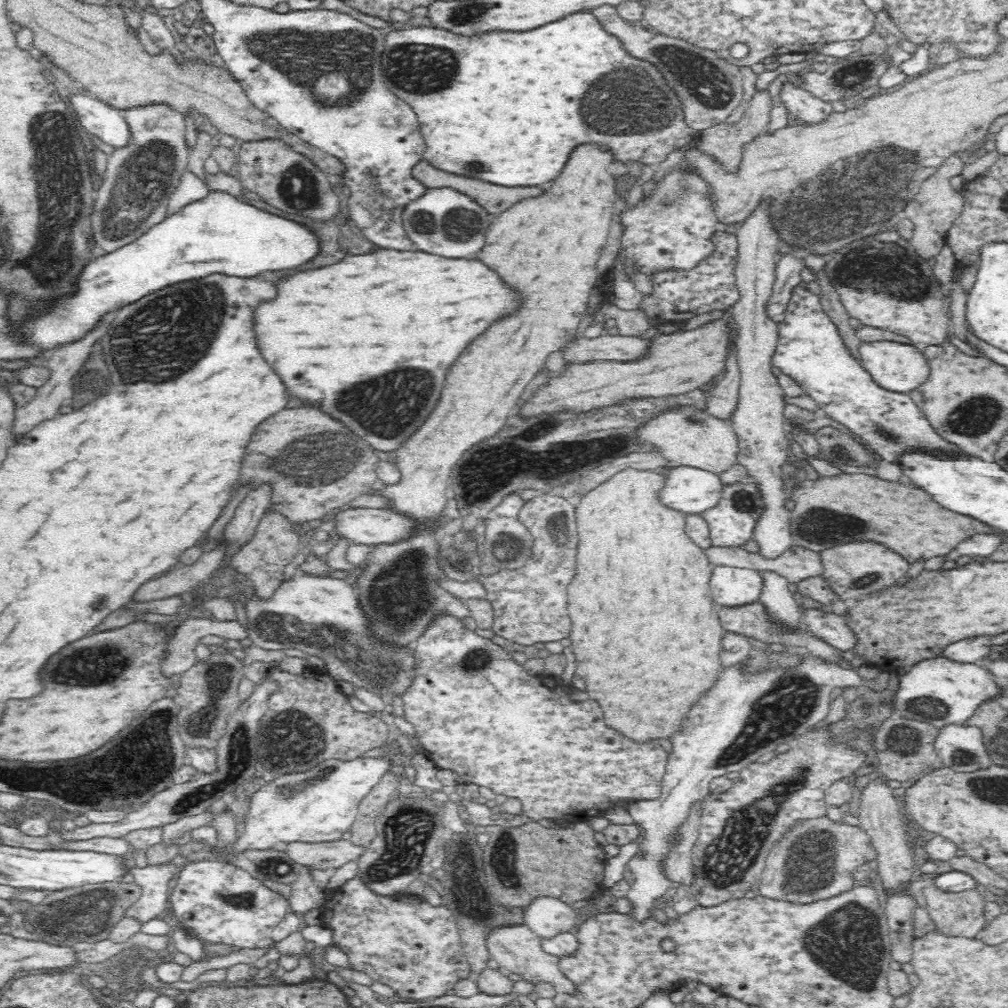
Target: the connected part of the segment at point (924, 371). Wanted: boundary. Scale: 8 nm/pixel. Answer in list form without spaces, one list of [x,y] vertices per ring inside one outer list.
[[[878,341],[862,343],[859,346],[861,365],[871,374],[871,377],[886,390],[910,393],[923,385],[930,376],[930,365],[922,348],[910,343],[894,341]]]

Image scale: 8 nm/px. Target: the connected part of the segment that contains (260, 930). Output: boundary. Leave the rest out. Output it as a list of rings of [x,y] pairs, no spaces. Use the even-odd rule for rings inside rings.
[[[222,858],[218,861],[203,860],[181,863],[176,886],[171,889],[169,898],[178,924],[191,929],[198,938],[210,943],[220,943],[240,948],[264,948],[272,941],[272,929],[277,926],[289,912],[287,899],[282,894],[268,889],[249,872]]]

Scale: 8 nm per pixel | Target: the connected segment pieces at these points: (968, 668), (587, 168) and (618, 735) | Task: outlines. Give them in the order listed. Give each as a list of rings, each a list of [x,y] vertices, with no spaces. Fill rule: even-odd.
[[[944,658],[924,660],[908,668],[908,674],[901,675],[896,690],[896,702],[894,702],[895,715],[906,716],[910,719],[919,719],[929,722],[930,726],[942,727],[947,723],[962,723],[968,720],[975,710],[984,702],[1002,698],[1002,686],[998,684],[998,678],[988,669],[977,663],[963,663]]]
[[[586,142],[572,148],[562,172],[550,182],[550,186],[536,198],[524,198],[512,204],[508,210],[498,214],[486,230],[486,246],[480,250],[478,258],[490,262],[502,278],[510,278],[518,290],[522,290],[526,302],[522,310],[514,318],[506,318],[506,322],[498,322],[492,326],[458,362],[454,370],[450,370],[446,378],[446,386],[442,390],[440,402],[428,420],[420,426],[418,432],[410,436],[394,454],[394,464],[400,469],[402,479],[398,484],[387,485],[376,492],[376,495],[388,496],[392,504],[388,508],[408,514],[412,518],[432,518],[436,520],[442,516],[447,498],[451,490],[448,480],[451,480],[451,468],[456,461],[467,453],[469,448],[480,440],[494,436],[516,411],[517,400],[525,386],[534,378],[535,374],[545,371],[546,356],[564,348],[580,329],[580,320],[587,312],[590,286],[594,278],[598,278],[594,266],[596,260],[606,244],[606,236],[614,218],[614,201],[616,200],[616,186],[618,176],[610,174],[610,166],[614,164],[614,154],[608,146]]]
[[[438,612],[432,616],[430,624],[423,628],[424,632],[414,640],[418,668],[416,678],[411,683],[410,690],[401,695],[405,719],[412,724],[416,732],[416,743],[422,744],[424,752],[430,761],[439,769],[456,772],[460,782],[478,784],[493,790],[495,794],[502,794],[510,799],[518,798],[526,817],[532,820],[549,818],[559,823],[574,823],[600,815],[612,806],[624,805],[639,800],[654,800],[661,794],[661,778],[666,772],[667,754],[658,744],[658,739],[636,741],[624,735],[622,731],[614,729],[605,723],[604,713],[598,702],[592,699],[574,701],[569,694],[562,691],[562,684],[542,680],[540,676],[528,676],[525,667],[516,663],[508,648],[503,648],[490,641],[489,638],[478,636],[475,631],[466,628],[462,619],[447,612]]]

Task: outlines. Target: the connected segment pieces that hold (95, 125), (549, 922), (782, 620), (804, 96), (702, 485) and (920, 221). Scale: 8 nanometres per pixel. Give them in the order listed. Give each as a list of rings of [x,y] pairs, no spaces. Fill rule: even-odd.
[[[71,94],[69,100],[84,135],[94,135],[115,149],[132,142],[124,109],[108,106],[89,94]]]
[[[538,897],[524,908],[523,920],[542,939],[576,931],[583,919],[581,911],[555,897]]]
[[[762,572],[761,575],[764,586],[759,602],[779,624],[787,628],[804,628],[802,609],[788,589],[789,582],[773,572]]]
[[[792,82],[784,83],[779,96],[787,112],[808,125],[824,122],[833,112],[830,103],[812,96],[800,85],[796,86]]]
[[[674,465],[666,469],[666,474],[666,487],[661,491],[662,503],[686,516],[702,515],[718,506],[722,499],[725,485],[710,471]]]
[[[954,154],[950,158],[946,158],[944,162],[938,166],[938,170],[934,170],[934,174],[928,175],[920,183],[920,187],[910,197],[910,200],[904,206],[902,216],[910,219],[914,223],[912,230],[912,238],[910,242],[922,257],[930,260],[935,254],[938,254],[941,244],[944,242],[947,230],[952,226],[954,219],[962,214],[963,196],[959,190],[956,190],[950,184],[950,178],[956,176],[961,171],[962,165],[966,162],[966,155]]]

